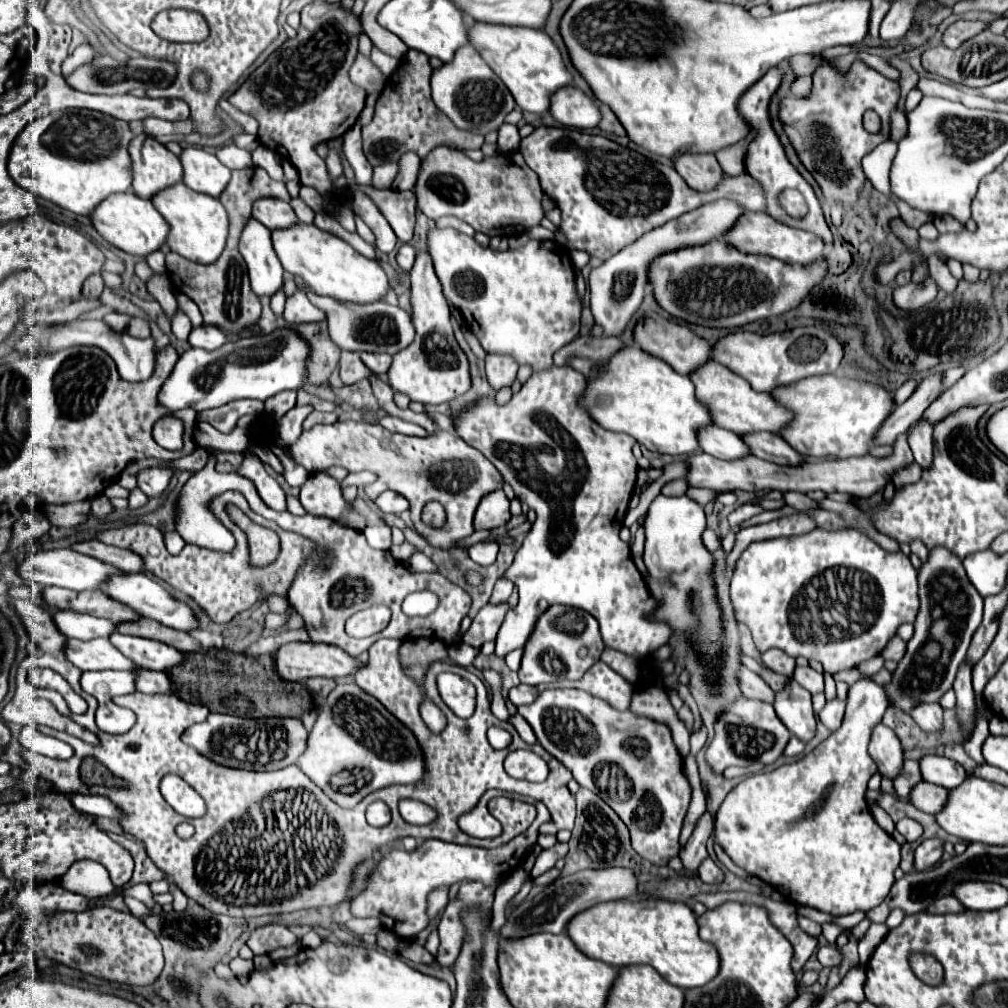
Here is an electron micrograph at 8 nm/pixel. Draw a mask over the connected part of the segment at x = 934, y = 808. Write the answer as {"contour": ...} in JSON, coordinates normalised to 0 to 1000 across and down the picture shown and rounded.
{"contour":[[[914,775],[914,777],[906,779],[906,787],[902,787],[902,795],[912,805],[926,809],[926,807],[932,807],[934,801],[938,799],[939,783],[926,779],[926,777],[920,777],[920,775]]]}

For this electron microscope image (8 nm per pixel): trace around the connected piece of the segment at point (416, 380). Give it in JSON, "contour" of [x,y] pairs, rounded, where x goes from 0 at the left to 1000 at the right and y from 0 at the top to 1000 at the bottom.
{"contour":[[[414,251],[412,263],[408,267],[408,318],[412,324],[412,336],[398,350],[390,352],[390,362],[386,366],[386,382],[416,398],[420,402],[443,400],[467,386],[465,358],[455,340],[449,334],[445,303],[439,295],[438,281],[430,269],[426,251]]]}

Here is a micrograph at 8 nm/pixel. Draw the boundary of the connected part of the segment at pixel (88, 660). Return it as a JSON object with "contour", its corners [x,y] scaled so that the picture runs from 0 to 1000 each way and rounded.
{"contour":[[[66,634],[64,650],[66,656],[70,656],[80,666],[102,666],[102,664],[122,664],[130,666],[134,664],[134,658],[116,648],[116,644],[108,636],[76,636]]]}

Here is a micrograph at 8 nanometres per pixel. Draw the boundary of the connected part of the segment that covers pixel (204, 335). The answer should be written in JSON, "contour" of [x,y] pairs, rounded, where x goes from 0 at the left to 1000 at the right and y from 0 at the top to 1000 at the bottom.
{"contour":[[[197,322],[197,324],[189,326],[186,338],[189,344],[199,344],[199,346],[211,348],[211,346],[219,344],[221,340],[225,340],[225,334],[219,326],[211,326],[207,322]]]}

